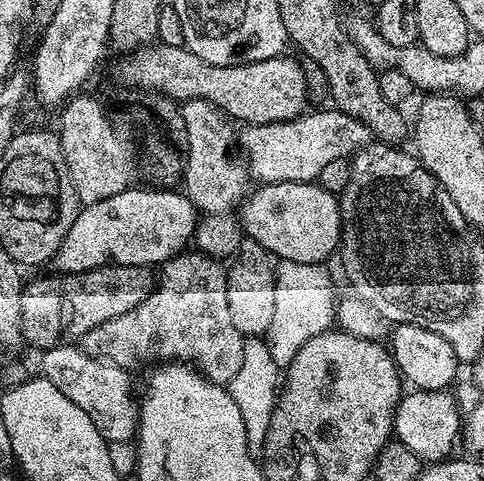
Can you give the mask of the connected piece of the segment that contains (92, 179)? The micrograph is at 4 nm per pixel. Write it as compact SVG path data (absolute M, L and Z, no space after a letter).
M72 97L62 107L64 110L59 118L57 133L73 188L80 203L88 206L128 190L135 178L135 154L130 144L115 131L106 108L95 98L79 97Z

